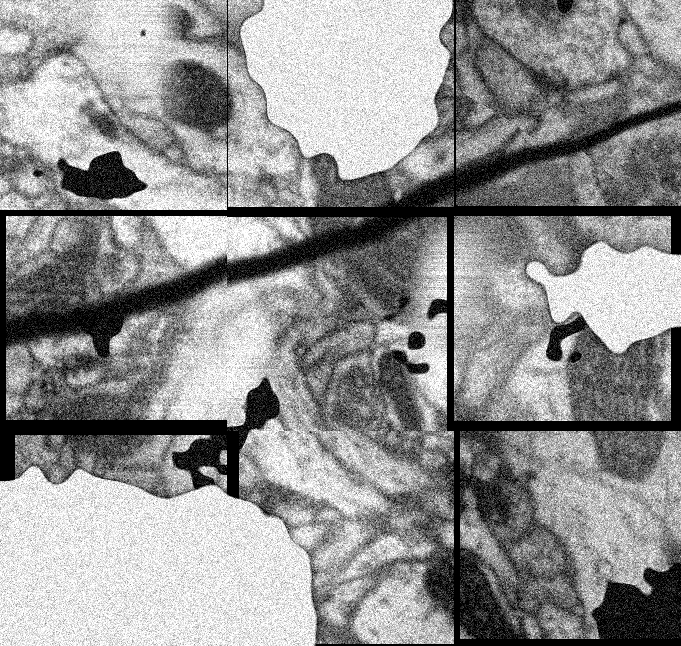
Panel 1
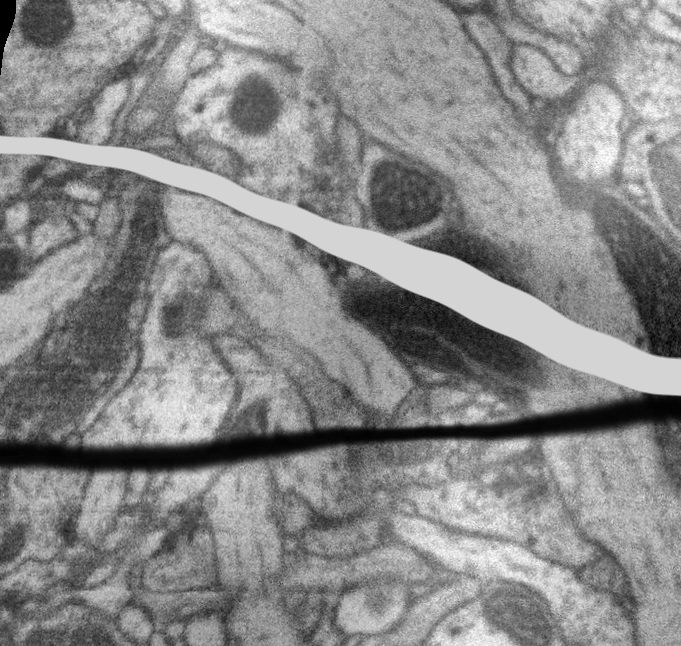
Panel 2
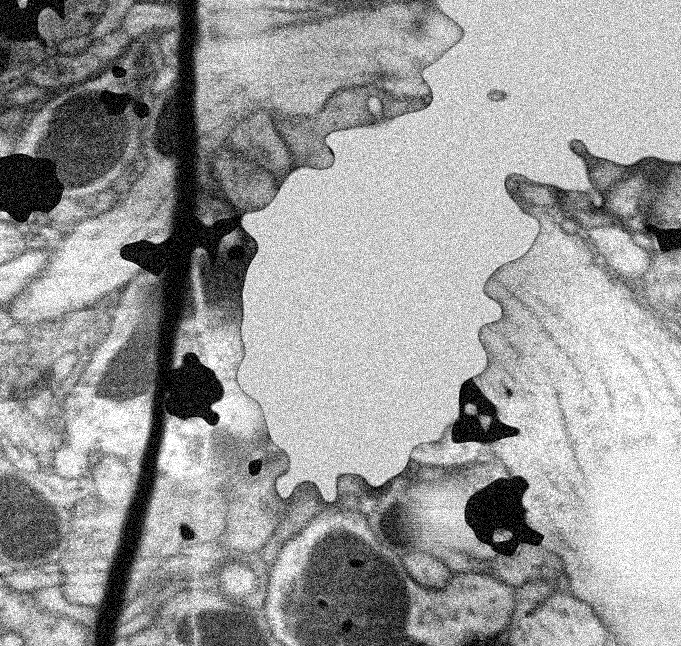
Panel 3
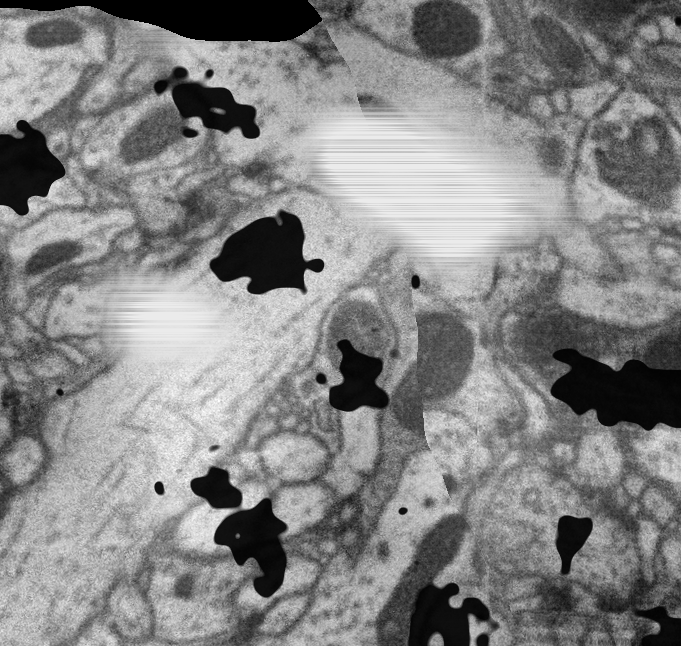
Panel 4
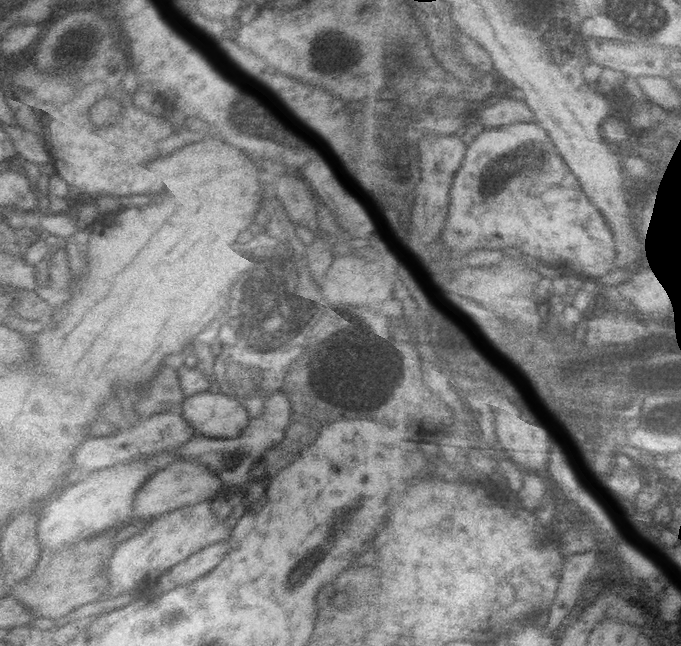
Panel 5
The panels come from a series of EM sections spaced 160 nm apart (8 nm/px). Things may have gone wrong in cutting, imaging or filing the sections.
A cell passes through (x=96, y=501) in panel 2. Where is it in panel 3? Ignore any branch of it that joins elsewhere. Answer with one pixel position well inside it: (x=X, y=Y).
(x=112, y=481)

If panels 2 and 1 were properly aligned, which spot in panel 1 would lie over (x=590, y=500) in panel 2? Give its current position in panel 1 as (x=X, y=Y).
(x=533, y=483)

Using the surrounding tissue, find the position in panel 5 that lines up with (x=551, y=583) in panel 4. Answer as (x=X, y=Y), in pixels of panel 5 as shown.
(x=467, y=599)

